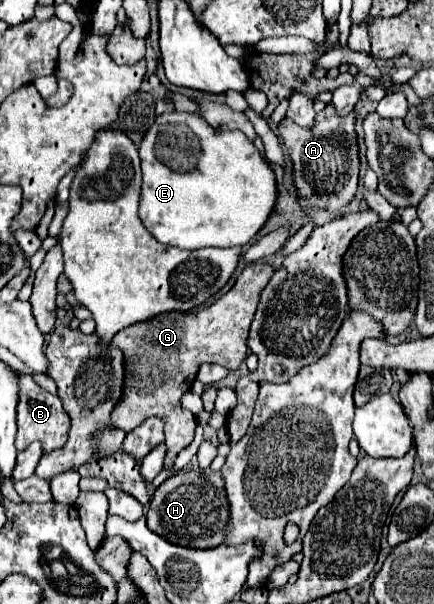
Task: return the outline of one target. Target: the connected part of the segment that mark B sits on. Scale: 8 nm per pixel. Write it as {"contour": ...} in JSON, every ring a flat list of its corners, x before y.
{"contour":[[18,372,18,408,16,408,16,416,18,416,18,432,16,432,16,450,24,450,30,442,40,440,44,444,44,452,52,452,56,448,62,448,68,440,68,430,70,430,70,416,64,412,62,402,58,396,48,394,46,390,42,390,32,376]]}

